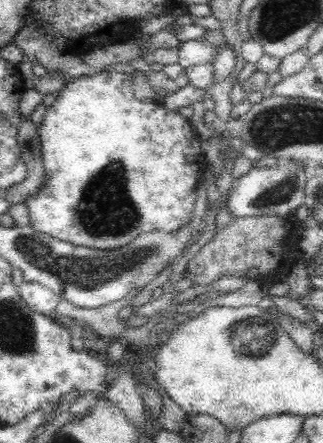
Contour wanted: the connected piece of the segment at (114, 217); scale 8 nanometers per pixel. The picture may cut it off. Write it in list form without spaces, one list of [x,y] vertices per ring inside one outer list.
[[[110,72],[95,73],[95,75],[81,75],[77,79],[71,79],[65,83],[63,89],[56,95],[53,104],[46,108],[42,122],[37,126],[37,132],[41,136],[41,155],[43,158],[43,187],[27,197],[25,205],[29,208],[29,224],[35,231],[44,233],[66,241],[73,245],[93,249],[117,249],[135,241],[139,235],[149,231],[164,231],[171,233],[179,227],[188,225],[192,218],[193,205],[197,197],[197,187],[203,174],[204,159],[201,156],[200,139],[193,133],[190,120],[181,116],[177,111],[171,111],[158,102],[143,102],[135,98],[132,84],[135,78],[128,73]]]

